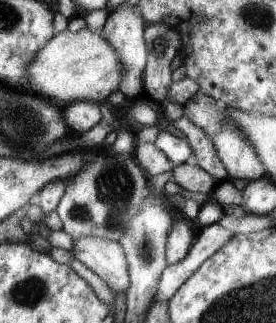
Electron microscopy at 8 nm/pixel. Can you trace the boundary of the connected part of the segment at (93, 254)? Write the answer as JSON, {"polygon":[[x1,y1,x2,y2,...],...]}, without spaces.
{"polygon":[[80,237,74,241,74,258,104,280,115,296,128,290,129,261,120,242,98,237]]}

